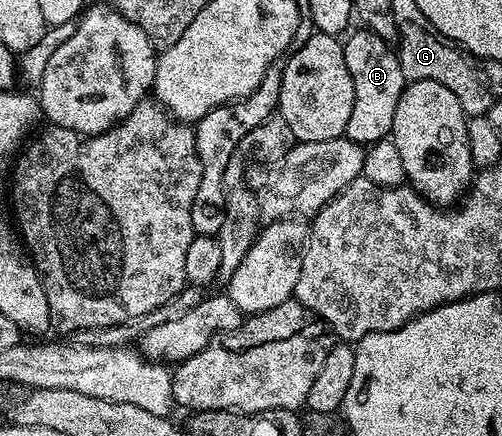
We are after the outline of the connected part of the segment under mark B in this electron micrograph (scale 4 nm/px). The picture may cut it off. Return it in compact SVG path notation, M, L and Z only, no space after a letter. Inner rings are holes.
M359 29L355 35L349 35L345 36L342 48L344 65L348 65L348 73L352 77L354 100L345 138L353 143L369 145L390 135L392 117L396 117L396 105L400 105L400 97L408 80L400 69L398 52L391 44L365 29Z

